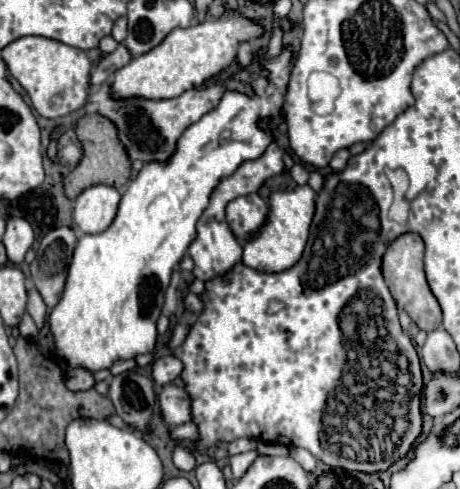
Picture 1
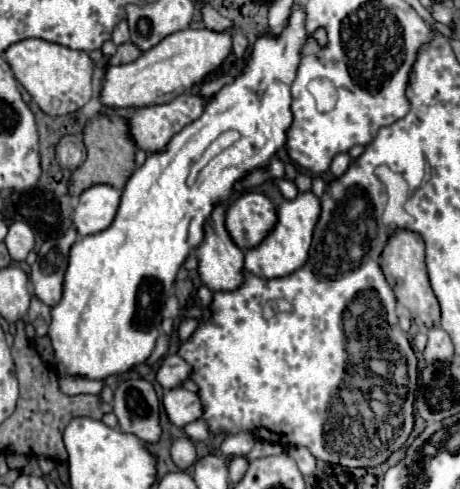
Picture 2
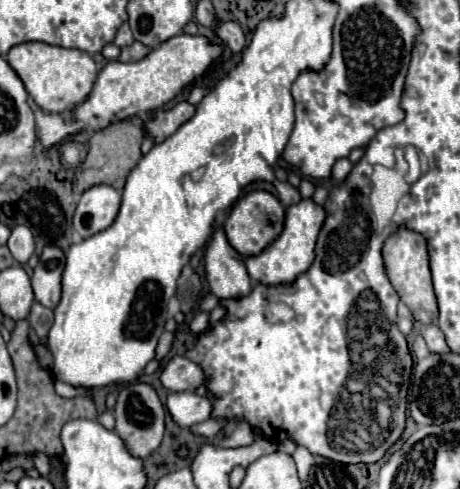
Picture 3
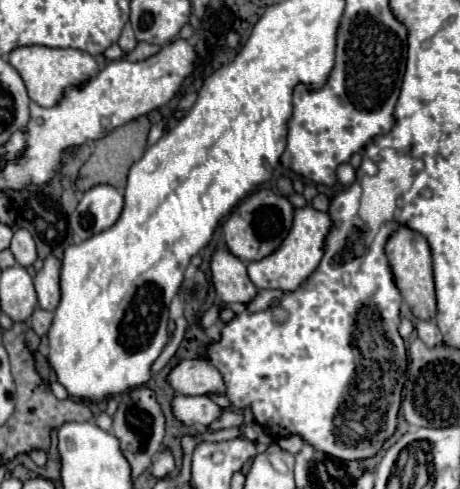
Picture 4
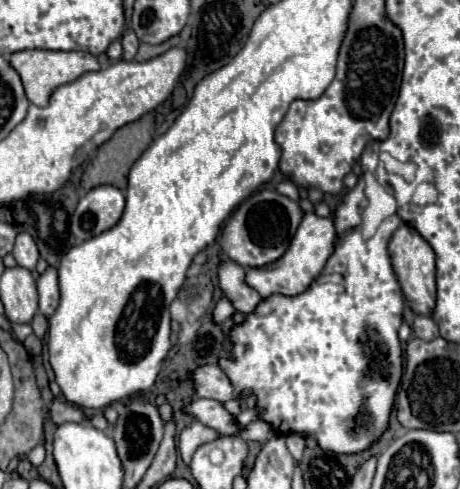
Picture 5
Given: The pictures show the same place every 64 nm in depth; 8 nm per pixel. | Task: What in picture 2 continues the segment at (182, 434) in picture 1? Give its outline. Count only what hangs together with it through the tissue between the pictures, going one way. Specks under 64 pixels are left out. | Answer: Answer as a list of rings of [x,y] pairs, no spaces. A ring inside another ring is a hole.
[[[196,420],[192,424],[188,424],[184,428],[184,432],[188,434],[190,440],[200,440],[200,442],[208,442],[210,440],[210,428],[204,420]]]

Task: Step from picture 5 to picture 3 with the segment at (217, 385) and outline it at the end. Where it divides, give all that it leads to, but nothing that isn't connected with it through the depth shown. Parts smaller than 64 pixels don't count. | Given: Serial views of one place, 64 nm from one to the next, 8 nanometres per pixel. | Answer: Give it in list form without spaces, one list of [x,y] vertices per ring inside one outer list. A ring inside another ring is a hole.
[[[174,356],[162,370],[162,376],[160,376],[162,384],[172,390],[172,392],[194,392],[196,388],[200,386],[206,386],[208,378],[204,376],[204,370],[188,360],[186,356]]]

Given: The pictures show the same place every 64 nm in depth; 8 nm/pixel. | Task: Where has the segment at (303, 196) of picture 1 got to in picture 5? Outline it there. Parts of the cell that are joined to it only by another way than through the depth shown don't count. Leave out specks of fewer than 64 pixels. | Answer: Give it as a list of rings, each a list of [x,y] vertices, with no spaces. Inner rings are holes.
[[[304,214],[300,228],[298,228],[296,236],[292,238],[292,244],[286,250],[286,254],[280,260],[276,260],[274,264],[268,264],[264,268],[250,268],[246,272],[246,284],[250,288],[254,288],[264,300],[272,294],[298,296],[300,292],[304,292],[304,288],[308,288],[308,284],[312,284],[316,280],[316,276],[320,276],[320,272],[324,270],[324,264],[328,262],[328,258],[334,252],[334,246],[336,246],[336,230],[334,230],[332,218]]]

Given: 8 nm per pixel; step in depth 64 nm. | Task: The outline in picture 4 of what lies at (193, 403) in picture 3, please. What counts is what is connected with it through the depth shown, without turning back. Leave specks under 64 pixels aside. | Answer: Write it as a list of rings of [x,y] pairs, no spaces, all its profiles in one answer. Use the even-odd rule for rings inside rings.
[[[174,396],[174,416],[188,426],[210,426],[222,416],[220,406],[208,396]]]

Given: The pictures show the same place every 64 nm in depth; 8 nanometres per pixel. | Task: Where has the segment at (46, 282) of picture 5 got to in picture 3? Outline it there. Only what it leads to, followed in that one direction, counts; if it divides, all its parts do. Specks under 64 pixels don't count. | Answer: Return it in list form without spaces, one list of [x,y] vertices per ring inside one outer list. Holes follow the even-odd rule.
[[[46,246],[32,274],[36,302],[46,308],[56,308],[60,302],[60,276],[64,270],[64,252],[56,246]]]

